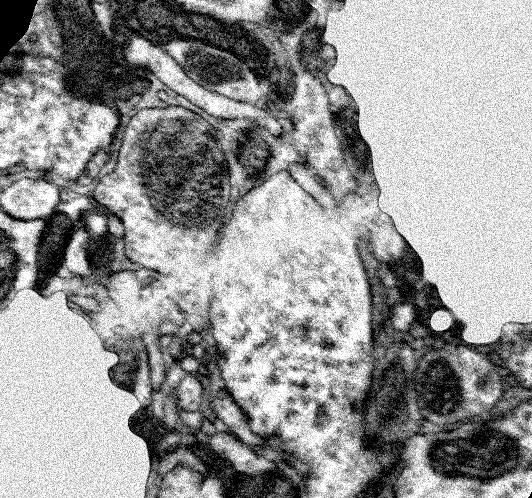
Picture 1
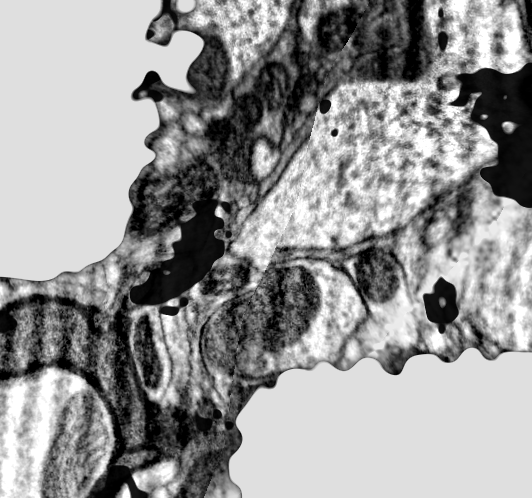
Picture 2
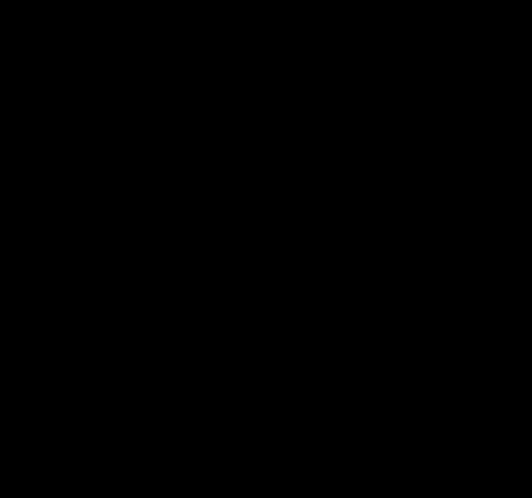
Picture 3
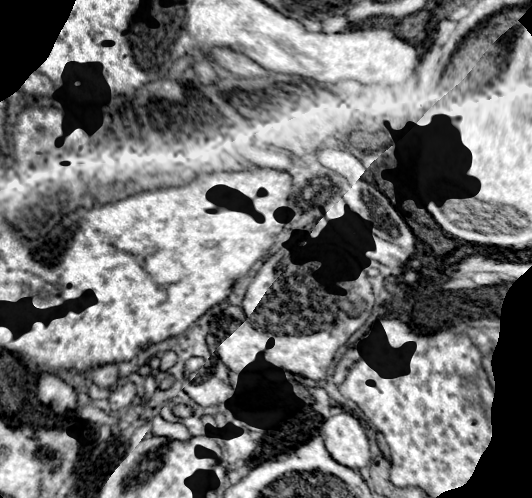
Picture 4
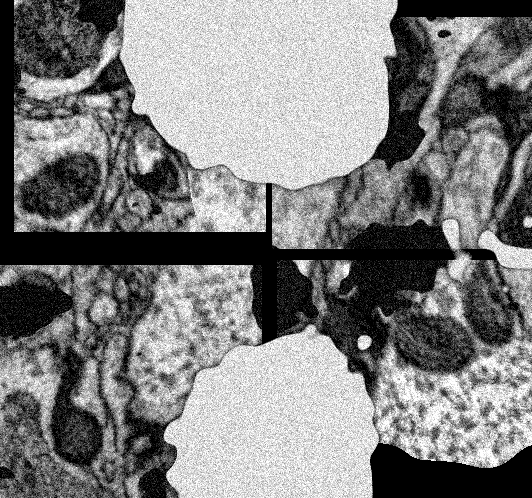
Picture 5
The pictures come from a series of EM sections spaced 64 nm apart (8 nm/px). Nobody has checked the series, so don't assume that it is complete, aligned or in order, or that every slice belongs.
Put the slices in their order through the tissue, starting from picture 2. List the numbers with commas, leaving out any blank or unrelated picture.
2, 4, 1, 5

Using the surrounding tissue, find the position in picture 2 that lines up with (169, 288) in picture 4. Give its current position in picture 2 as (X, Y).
(372, 189)

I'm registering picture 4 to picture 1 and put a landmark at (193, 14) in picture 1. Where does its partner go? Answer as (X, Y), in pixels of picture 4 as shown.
(428, 221)

